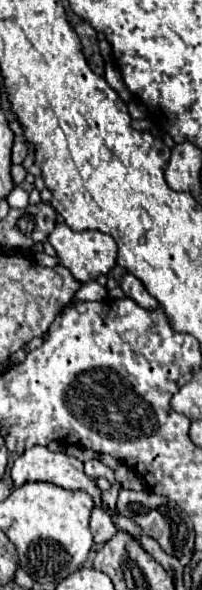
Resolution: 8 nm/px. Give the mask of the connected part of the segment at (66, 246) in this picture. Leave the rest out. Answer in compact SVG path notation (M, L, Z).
M57 223L55 229L49 233L47 241L57 251L59 263L65 265L71 271L71 275L77 281L81 281L81 283L89 283L89 281L97 279L99 275L109 273L115 267L117 245L115 245L115 241L107 233L99 233L99 231L73 231L65 223Z

